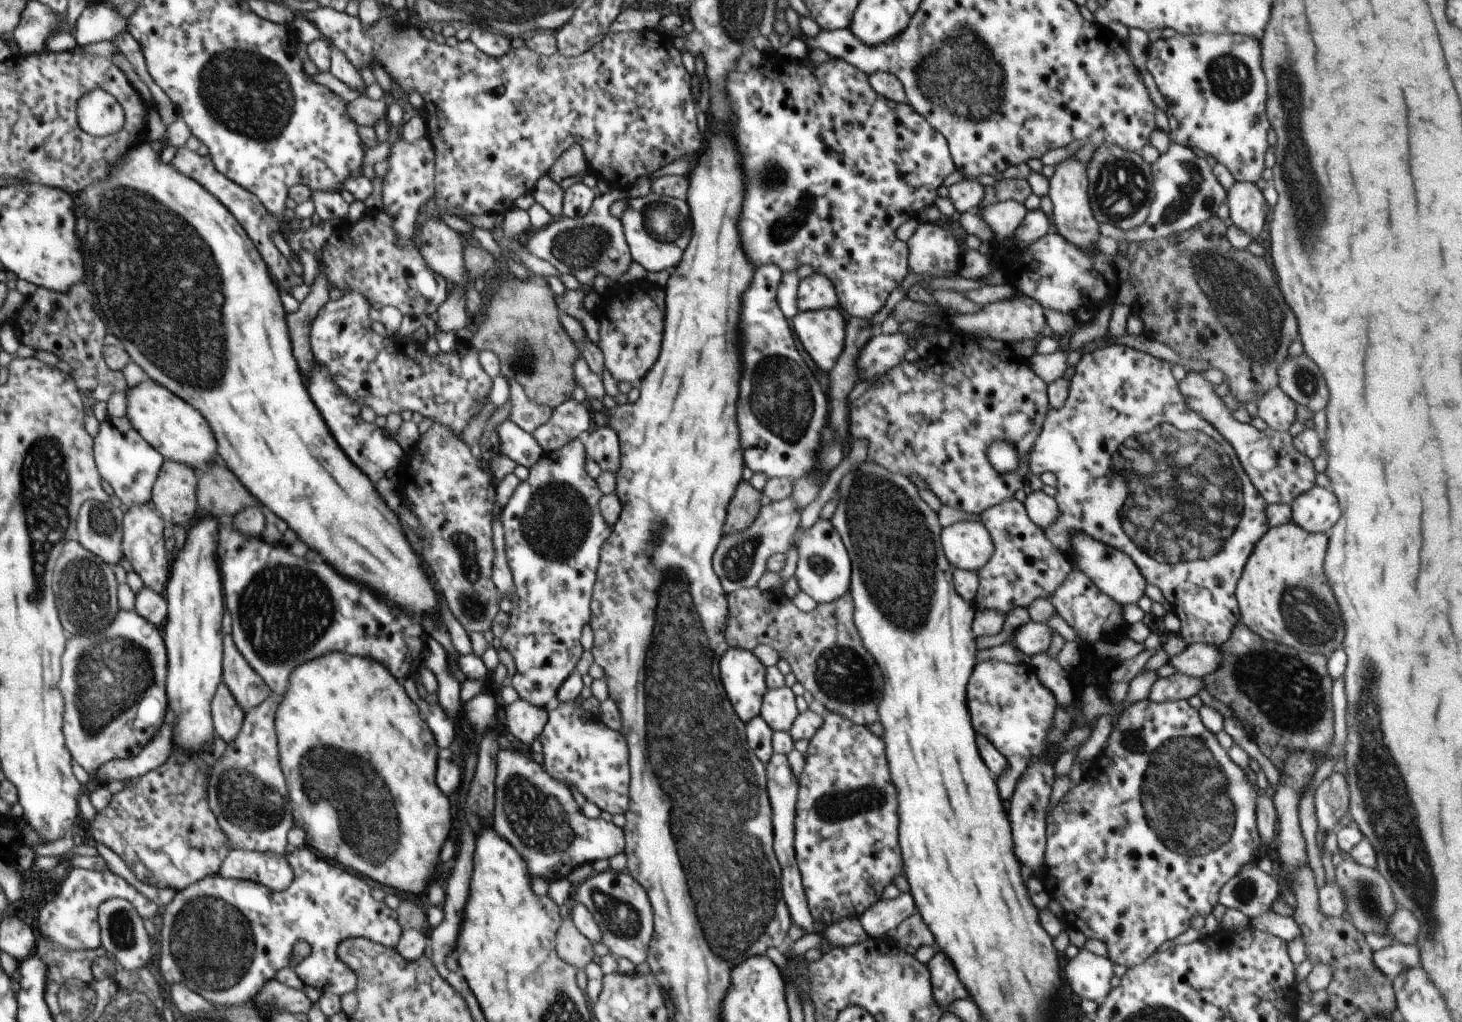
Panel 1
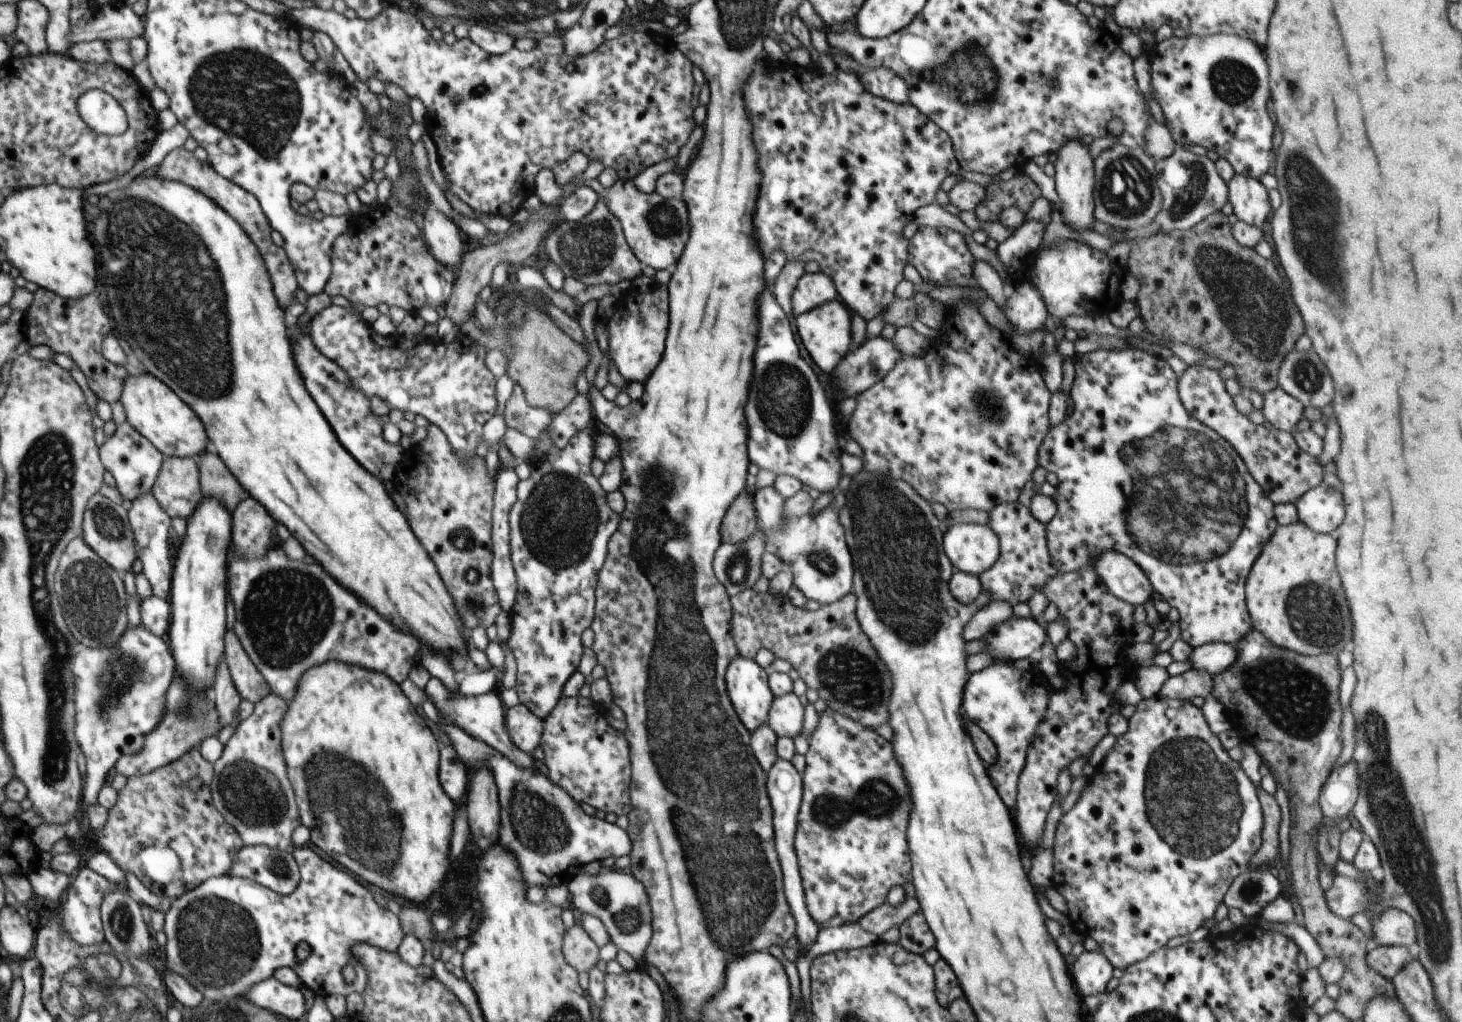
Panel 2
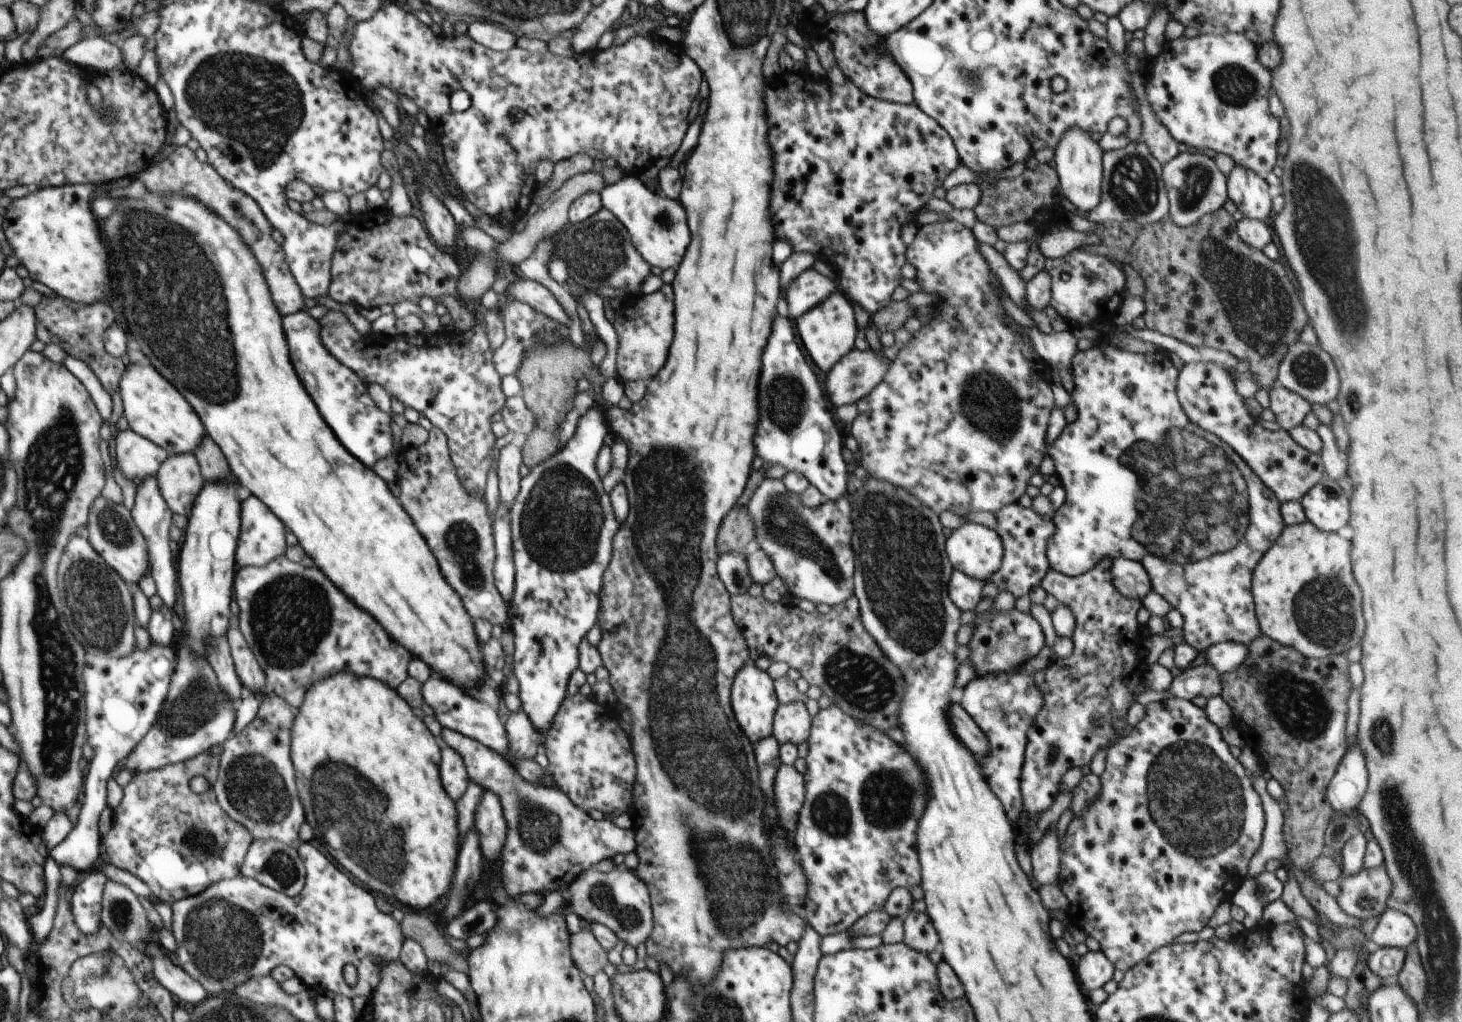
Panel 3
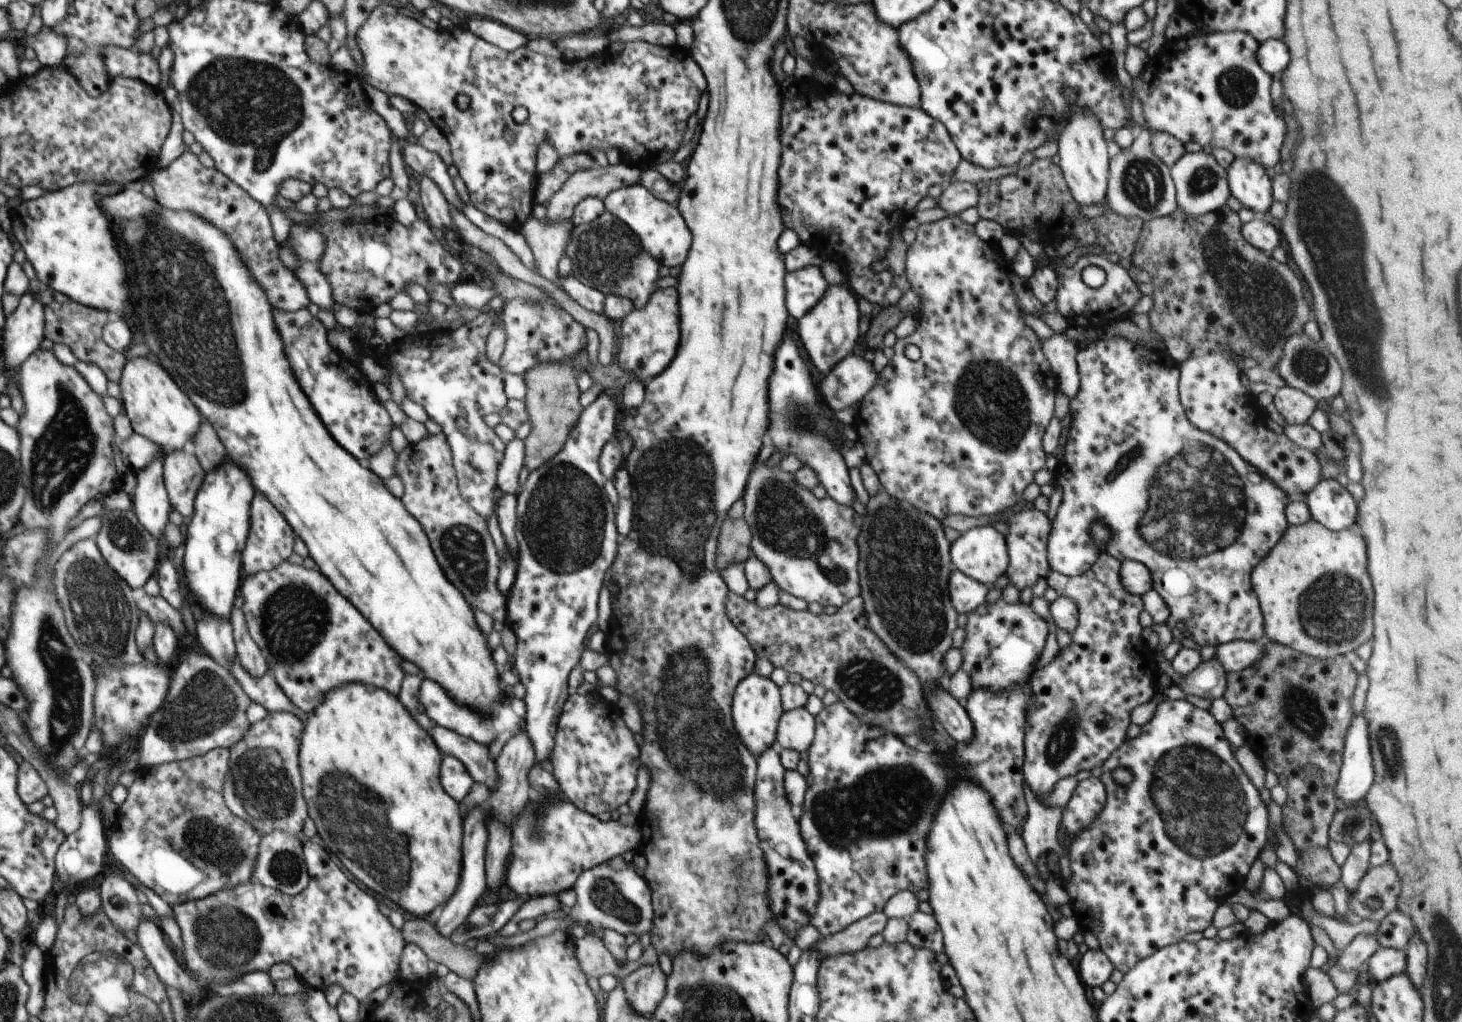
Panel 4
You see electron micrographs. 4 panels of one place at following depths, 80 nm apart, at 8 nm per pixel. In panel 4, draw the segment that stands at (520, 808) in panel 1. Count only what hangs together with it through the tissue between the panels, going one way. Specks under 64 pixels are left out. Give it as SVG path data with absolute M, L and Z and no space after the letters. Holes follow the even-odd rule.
M434 726L430 730L432 738L436 740L436 744L440 746L442 754L452 754L454 758L458 758L464 766L468 766L468 774L476 780L476 782L484 782L490 788L494 788L496 784L496 766L494 762L488 758L488 750L480 744L476 744L470 738L464 738L452 730ZM554 802L552 806L538 806L536 812L528 806L528 810L514 822L512 826L512 862L506 874L506 884L520 896L544 896L544 894L560 894L574 886L580 874L590 870L599 864L612 860L614 856L620 856L628 850L638 849L641 836L637 825L625 826L620 821L601 821L596 815L591 815L585 810L580 810L574 803Z

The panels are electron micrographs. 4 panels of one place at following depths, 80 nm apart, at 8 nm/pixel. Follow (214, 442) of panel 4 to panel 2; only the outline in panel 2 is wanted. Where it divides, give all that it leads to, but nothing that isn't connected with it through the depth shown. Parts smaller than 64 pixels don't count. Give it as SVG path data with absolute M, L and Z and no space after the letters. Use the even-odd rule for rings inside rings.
M211 446L202 456L197 458L203 496L217 498L226 507L228 507L228 498L230 498L230 508L235 510L240 502L240 498L238 498L240 484L228 472L226 464L216 454L212 454L212 450L214 448Z

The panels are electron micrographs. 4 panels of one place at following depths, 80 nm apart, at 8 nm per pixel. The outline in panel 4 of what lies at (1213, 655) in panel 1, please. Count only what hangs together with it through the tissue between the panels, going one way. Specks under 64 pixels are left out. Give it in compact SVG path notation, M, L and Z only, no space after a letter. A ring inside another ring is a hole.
M1233 640L1217 646L1216 658L1228 673L1238 673L1256 664L1265 654L1266 642Z

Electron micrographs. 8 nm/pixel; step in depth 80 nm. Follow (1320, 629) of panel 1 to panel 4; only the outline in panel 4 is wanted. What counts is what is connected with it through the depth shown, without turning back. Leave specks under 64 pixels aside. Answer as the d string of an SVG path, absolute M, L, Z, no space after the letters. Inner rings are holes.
M1310 519L1301 525L1289 525L1276 546L1253 568L1253 589L1263 614L1265 640L1296 649L1309 657L1329 659L1351 656L1372 638L1372 582L1368 578L1366 544L1352 530L1333 531Z

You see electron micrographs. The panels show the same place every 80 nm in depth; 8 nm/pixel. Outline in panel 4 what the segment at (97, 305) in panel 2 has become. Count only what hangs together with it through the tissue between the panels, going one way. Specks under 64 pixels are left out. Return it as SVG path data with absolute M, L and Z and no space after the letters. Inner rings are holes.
M52 302L46 306L46 337L48 340L66 344L80 361L99 366L109 382L118 383L122 380L127 358L125 353L115 351L107 345L107 342L104 342L103 329L106 328L107 322L108 318L104 312L98 312L98 309L86 305L82 306L82 303L78 304L78 308L76 308L76 302L68 302L68 304Z

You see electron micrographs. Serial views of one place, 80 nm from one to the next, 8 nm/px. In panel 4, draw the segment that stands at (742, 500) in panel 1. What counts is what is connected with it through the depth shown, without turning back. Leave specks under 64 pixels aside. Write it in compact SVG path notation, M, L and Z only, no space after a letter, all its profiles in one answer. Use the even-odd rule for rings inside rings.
M744 519L726 520L717 538L715 563L720 571L730 565L742 565L751 556L752 533Z

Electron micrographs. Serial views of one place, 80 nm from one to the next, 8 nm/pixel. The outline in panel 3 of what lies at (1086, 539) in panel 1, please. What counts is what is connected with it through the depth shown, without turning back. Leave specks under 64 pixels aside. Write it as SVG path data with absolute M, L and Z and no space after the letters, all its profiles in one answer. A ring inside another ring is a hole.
M1116 557L1109 574L1113 584L1125 597L1142 600L1151 591L1151 580L1139 561Z

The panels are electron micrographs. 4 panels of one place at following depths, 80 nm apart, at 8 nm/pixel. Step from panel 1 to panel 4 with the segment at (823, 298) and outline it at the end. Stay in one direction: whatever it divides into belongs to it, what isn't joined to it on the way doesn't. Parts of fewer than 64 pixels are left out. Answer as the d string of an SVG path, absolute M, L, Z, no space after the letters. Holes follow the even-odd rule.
M808 265L786 274L786 306L800 320L824 296L829 287L819 265Z

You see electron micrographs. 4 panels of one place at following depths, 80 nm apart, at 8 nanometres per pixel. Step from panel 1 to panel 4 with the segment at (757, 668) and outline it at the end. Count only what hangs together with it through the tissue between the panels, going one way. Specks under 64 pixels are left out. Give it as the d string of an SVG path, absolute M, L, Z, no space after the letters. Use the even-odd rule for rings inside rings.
M752 672L738 683L731 704L733 725L744 746L756 758L769 748L776 748L777 726L783 712L780 687L770 678Z

